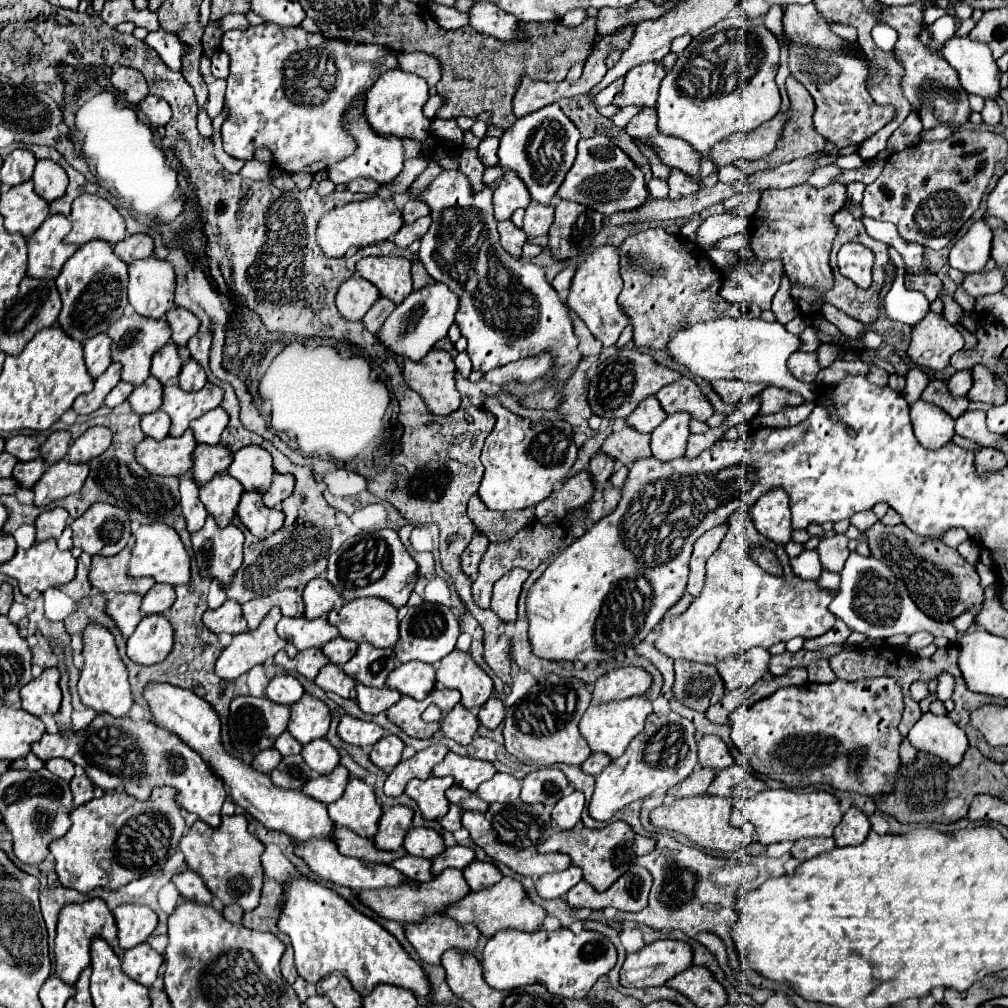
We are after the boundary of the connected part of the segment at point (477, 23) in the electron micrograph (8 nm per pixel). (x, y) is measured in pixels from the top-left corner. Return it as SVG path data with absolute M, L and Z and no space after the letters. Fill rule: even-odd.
M475 2L469 10L469 26L477 32L497 36L499 40L515 40L517 34L517 18L497 8L491 2Z

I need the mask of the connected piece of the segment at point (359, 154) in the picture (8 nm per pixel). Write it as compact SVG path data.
M361 92L357 96L357 100L353 100L353 104L349 104L349 108L345 110L343 128L349 130L351 136L357 140L357 148L349 158L341 160L341 164L333 164L333 168L329 168L329 180L333 180L335 184L347 184L347 182L357 180L357 178L373 178L381 184L387 184L387 182L395 180L395 176L403 168L401 140L397 136L391 136L389 140L385 140L383 136L377 136L377 132L373 132L373 128L369 128L369 122L365 120L363 104L365 104L365 94Z

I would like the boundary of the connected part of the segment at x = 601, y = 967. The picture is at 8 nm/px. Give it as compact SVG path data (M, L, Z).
M569 928L559 930L501 930L489 938L483 948L483 976L491 988L509 990L525 984L543 984L547 992L563 998L583 998L589 994L597 978L605 976L617 962L613 942L593 930L579 934Z

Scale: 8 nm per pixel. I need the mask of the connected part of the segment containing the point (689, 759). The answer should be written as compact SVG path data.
M669 712L651 714L643 732L631 740L629 748L613 760L595 782L595 792L589 804L589 814L595 820L609 820L619 808L631 804L633 800L651 796L653 792L667 792L675 784L683 782L697 764L697 742L695 726L691 720Z

